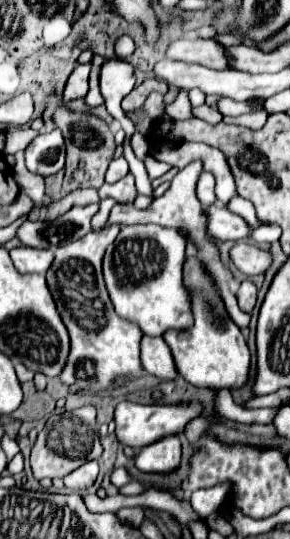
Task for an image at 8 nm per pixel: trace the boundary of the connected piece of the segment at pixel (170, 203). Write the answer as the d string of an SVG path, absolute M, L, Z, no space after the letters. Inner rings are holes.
M191 162L189 166L185 166L173 180L171 180L171 188L161 196L161 198L153 198L151 206L147 210L137 210L135 206L127 204L115 204L115 208L111 210L109 214L109 222L107 224L119 224L119 226L127 226L127 224L159 224L159 226L167 226L167 228L183 228L187 232L187 236L191 240L195 240L195 244L199 246L201 254L203 254L203 266L207 268L207 272L211 274L211 278L215 280L223 300L225 300L225 306L227 306L227 312L229 316L233 318L233 322L239 326L239 328L247 328L249 326L249 314L243 312L239 306L237 306L237 298L235 294L229 290L229 280L233 278L231 270L227 266L223 266L219 262L219 250L215 248L215 244L211 244L211 240L205 236L205 214L203 214L203 208L201 208L201 202L197 200L195 196L195 184L197 184L197 178L201 174L201 162Z

